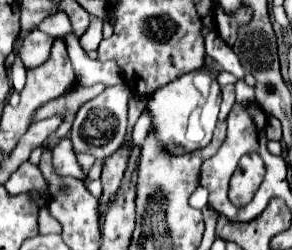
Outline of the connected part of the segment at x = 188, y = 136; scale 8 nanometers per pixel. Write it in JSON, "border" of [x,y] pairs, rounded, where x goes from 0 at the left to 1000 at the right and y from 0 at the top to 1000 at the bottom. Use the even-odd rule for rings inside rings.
{"border":[[[640,288],[627,304],[613,304],[599,328],[586,336],[565,336],[558,352],[538,352],[538,368],[517,376],[517,392],[503,400],[503,440],[517,456],[517,528],[531,528],[531,552],[545,560],[545,576],[558,576],[586,616],[606,616],[606,624],[627,624],[640,608],[668,608],[695,584],[709,584],[723,568],[723,544],[729,544],[729,512],[743,496],[743,456],[750,456],[750,416],[757,416],[757,368],[750,368],[750,336],[729,320],[723,344],[716,344],[716,376],[688,376],[668,336],[661,336],[661,312],[668,312],[675,288]]]}

